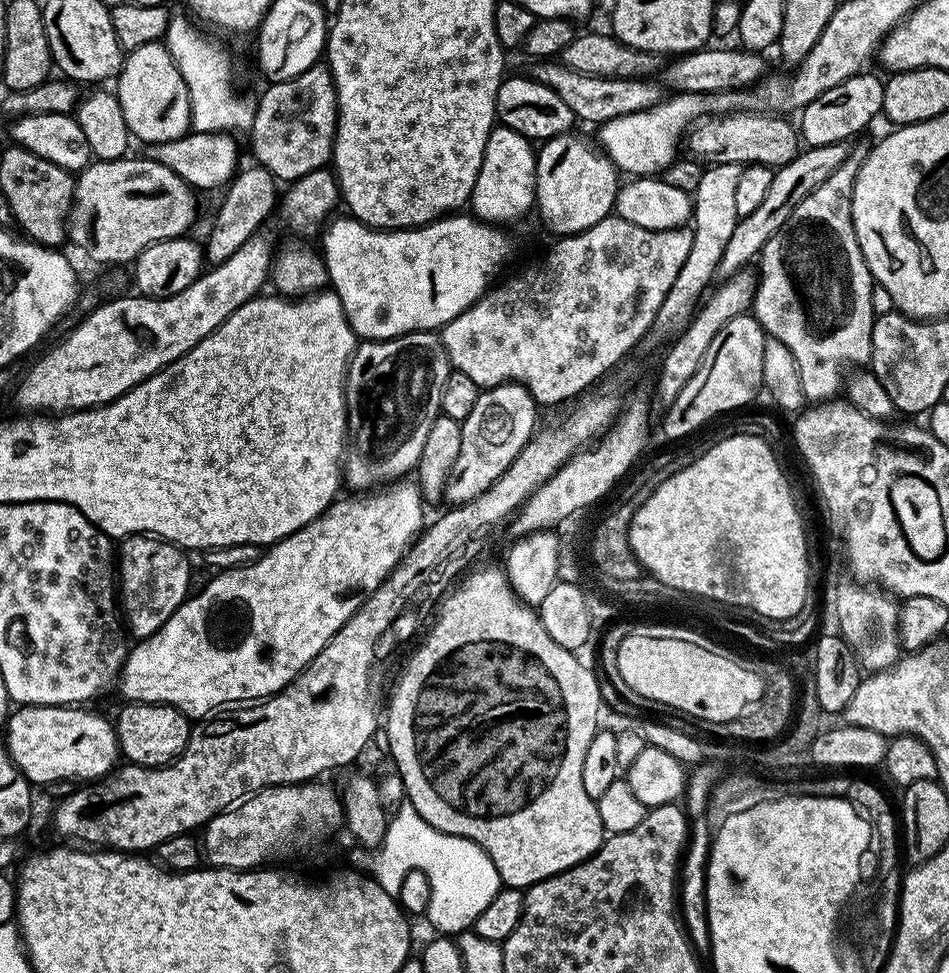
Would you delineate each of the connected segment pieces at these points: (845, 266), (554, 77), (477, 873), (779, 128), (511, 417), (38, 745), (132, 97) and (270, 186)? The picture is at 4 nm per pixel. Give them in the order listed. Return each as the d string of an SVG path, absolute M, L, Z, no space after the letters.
M853 147L849 151L846 162L842 162L842 166L838 166L838 170L834 170L834 174L830 174L830 178L826 178L826 182L822 182L822 186L818 186L818 190L810 190L810 194L806 194L806 198L802 198L802 202L798 202L798 206L794 206L794 214L790 214L790 218L786 218L786 222L780 227L778 234L770 237L758 257L760 268L758 267L756 296L752 299L751 311L754 313L758 323L764 327L765 333L771 339L782 342L782 346L786 346L786 350L790 350L790 354L794 354L794 362L798 362L798 378L802 378L802 390L804 391L805 401L808 402L823 402L833 399L839 393L836 392L839 388L841 391L842 385L846 380L846 373L857 366L867 365L872 359L872 321L874 315L871 308L871 290L874 281L872 271L866 266L864 255L858 246L858 238L856 237L854 222L852 221L854 182L858 178L858 170L862 166L862 162L867 157L867 147Z
M540 62L534 71L534 78L538 82L542 82L546 86L550 86L550 90L554 90L554 94L558 94L558 98L562 98L562 102L566 102L566 106L570 106L573 117L577 121L585 120L588 124L599 126L610 122L610 118L622 118L626 114L638 114L638 110L650 110L650 106L660 103L665 99L666 92L659 83L654 82L652 78L628 79L626 77L616 76L590 76L586 73L580 73L576 69L568 68L561 62Z
M407 798L389 819L379 851L385 852L392 860L409 860L409 865L421 868L426 878L430 878L426 920L440 934L469 931L475 925L478 914L490 906L494 894L498 894L502 887L494 862L479 846L466 838L451 836L430 826Z
M729 112L701 118L686 133L687 155L705 166L764 164L775 170L793 160L800 151L802 137L797 125L783 115L768 112Z
M499 384L481 391L474 410L470 410L460 426L460 449L444 487L444 500L449 505L478 498L478 494L492 487L504 471L517 463L520 452L538 427L536 411L536 400L521 384Z
M38 704L35 706L20 706L9 715L6 721L8 727L8 753L18 770L28 779L29 784L56 784L59 780L68 780L73 776L76 782L96 782L109 775L118 764L118 745L116 729L113 721L96 712L87 712L84 706L57 706L55 704Z
M157 42L138 46L138 50L127 53L120 65L120 75L115 77L114 91L122 106L128 131L135 139L137 136L141 140L141 145L174 142L190 132L190 94L167 44Z
M241 167L223 191L223 194L225 193L224 198L216 210L216 217L212 220L208 241L203 241L202 244L204 259L209 265L215 266L226 262L226 258L230 258L230 254L235 254L239 248L246 246L246 242L250 242L250 238L263 229L260 227L267 222L268 215L271 214L275 204L277 207L277 180L264 168L251 167Z

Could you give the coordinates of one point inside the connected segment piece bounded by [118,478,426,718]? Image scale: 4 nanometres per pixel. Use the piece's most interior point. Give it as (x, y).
(256, 626)

